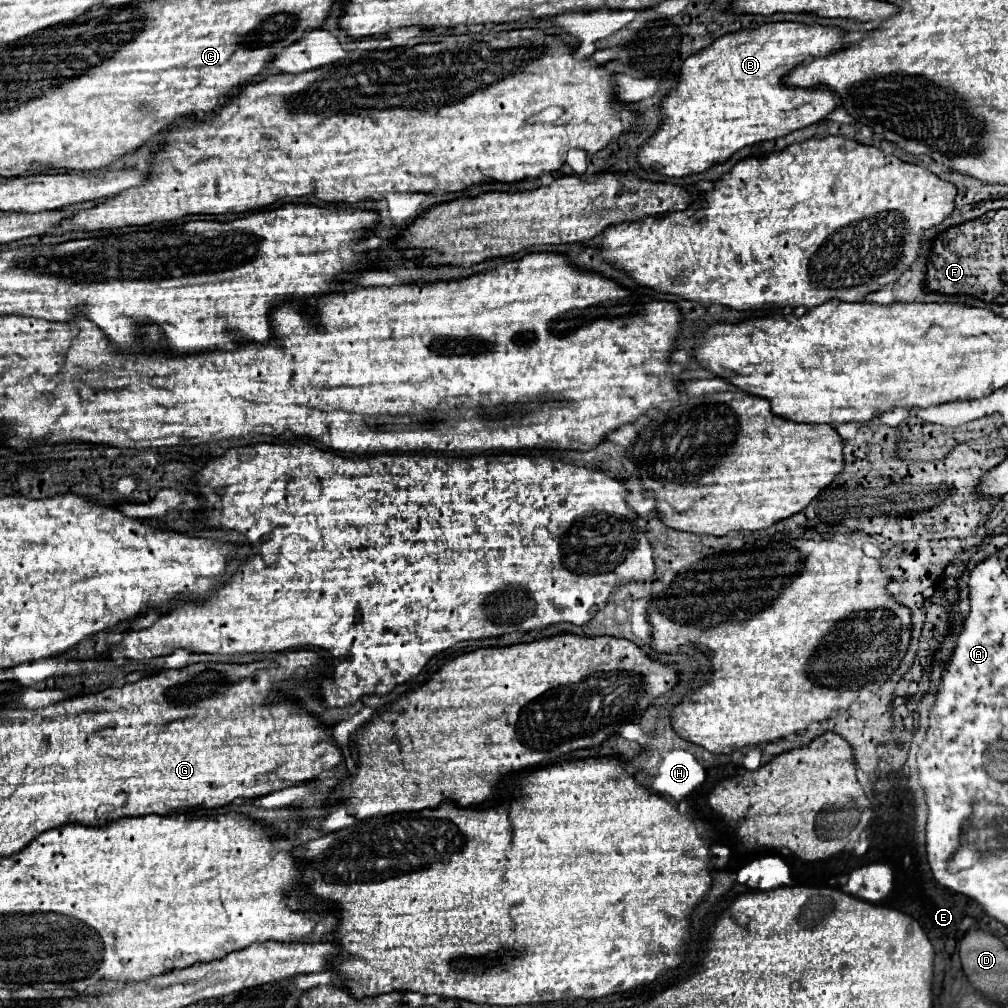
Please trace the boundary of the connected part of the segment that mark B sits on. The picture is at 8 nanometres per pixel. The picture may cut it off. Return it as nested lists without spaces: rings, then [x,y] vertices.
[[[769,22],[753,30],[739,30],[721,36],[711,46],[689,56],[683,62],[679,84],[665,96],[661,104],[665,114],[663,124],[659,132],[643,144],[639,152],[639,164],[643,168],[653,168],[665,176],[687,176],[703,172],[715,162],[725,162],[731,154],[745,146],[787,136],[799,128],[825,120],[839,104],[837,94],[829,90],[829,86],[821,84],[817,88],[807,90],[787,86],[783,80],[789,72],[793,72],[807,60],[833,54],[845,46],[845,32],[841,28],[801,22]]]

